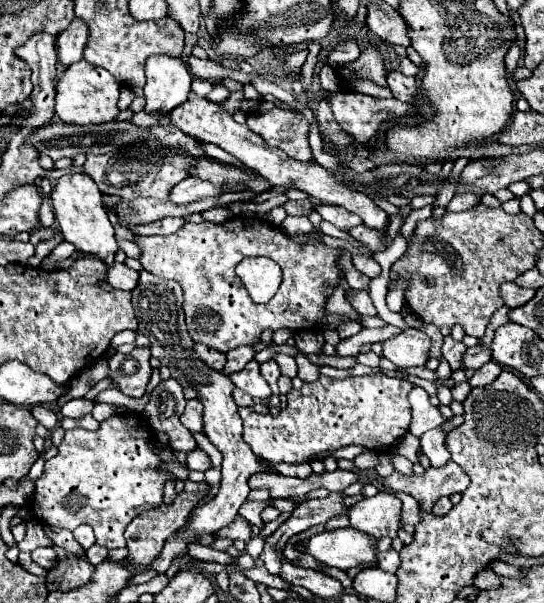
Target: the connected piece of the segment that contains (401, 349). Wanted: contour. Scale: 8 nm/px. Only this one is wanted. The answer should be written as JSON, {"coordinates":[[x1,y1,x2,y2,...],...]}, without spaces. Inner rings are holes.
{"coordinates":[[405,328,397,336,381,344,383,344,385,358,389,358,399,368,411,368,411,366,423,366,427,362,431,340,421,330]]}

